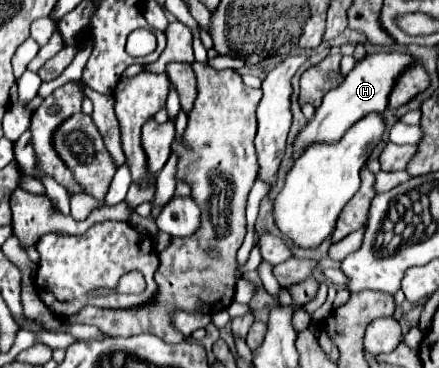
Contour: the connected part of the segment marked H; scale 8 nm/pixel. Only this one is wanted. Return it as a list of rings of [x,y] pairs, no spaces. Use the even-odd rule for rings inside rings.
[[[375,53],[365,57],[361,63],[353,67],[353,71],[343,79],[343,83],[335,89],[331,89],[325,97],[323,103],[317,107],[315,115],[307,125],[299,131],[299,135],[293,141],[293,161],[313,143],[337,143],[353,123],[363,119],[369,113],[381,113],[387,107],[387,97],[389,91],[393,89],[393,83],[397,75],[407,67],[413,65],[415,61],[409,55],[403,53]]]

